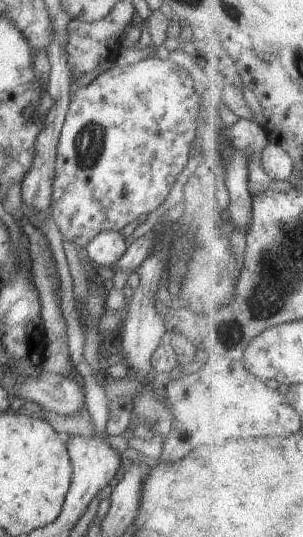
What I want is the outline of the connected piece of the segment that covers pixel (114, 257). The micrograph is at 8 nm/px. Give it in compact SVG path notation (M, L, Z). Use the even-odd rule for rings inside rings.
M101 231L91 238L85 248L89 260L110 268L123 256L127 245L128 239L124 239L118 231Z

